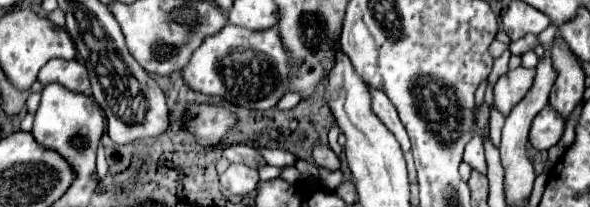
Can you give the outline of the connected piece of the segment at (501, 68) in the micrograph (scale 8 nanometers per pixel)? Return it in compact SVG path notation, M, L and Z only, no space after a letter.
M506 50L499 58L494 60L492 71L487 78L487 82L489 85L494 86L500 76L506 74L508 72L508 64L511 57L510 50Z

